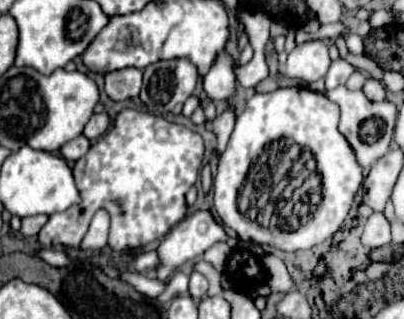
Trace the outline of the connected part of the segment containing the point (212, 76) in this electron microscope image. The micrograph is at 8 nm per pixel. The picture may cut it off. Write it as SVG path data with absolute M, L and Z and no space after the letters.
M246 47L239 60L235 60L227 50L219 52L217 60L203 76L203 88L211 100L227 100L235 92L235 68L244 65L253 56L250 47Z

